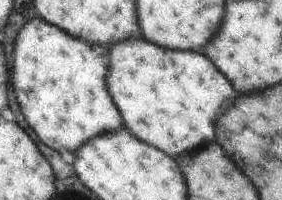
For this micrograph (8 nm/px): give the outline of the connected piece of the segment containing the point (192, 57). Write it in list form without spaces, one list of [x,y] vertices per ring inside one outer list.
[[[142,37],[123,40],[107,48],[106,51],[109,56],[109,68],[105,76],[107,92],[119,110],[124,127],[138,140],[151,144],[173,159],[217,141],[215,118],[237,98],[238,93],[211,60],[202,53],[191,52],[191,50],[170,50],[148,42]]]

